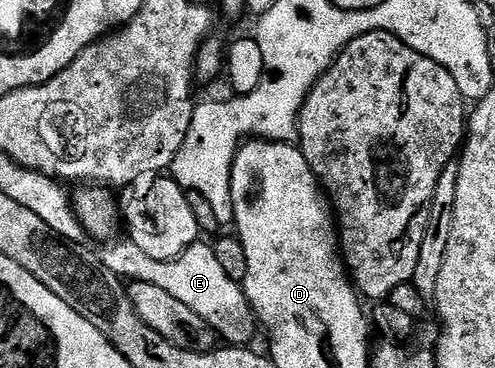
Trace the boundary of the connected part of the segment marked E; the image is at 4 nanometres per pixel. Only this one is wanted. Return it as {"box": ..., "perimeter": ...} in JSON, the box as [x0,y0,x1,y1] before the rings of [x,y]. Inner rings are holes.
{"box":[102,238,258,346],"perimeter":[[[124,238],[121,244],[112,242],[102,252],[102,263],[118,277],[127,278],[132,282],[153,284],[166,290],[182,306],[190,306],[198,318],[202,318],[216,331],[221,341],[232,346],[248,346],[258,332],[258,321],[248,303],[248,296],[243,290],[241,281],[230,278],[221,264],[215,247],[211,243],[197,242],[192,244],[175,260],[156,261],[148,257],[135,245],[134,241]]]}

